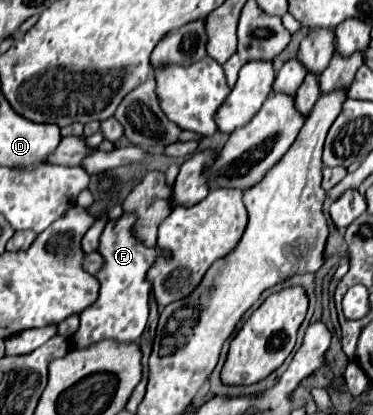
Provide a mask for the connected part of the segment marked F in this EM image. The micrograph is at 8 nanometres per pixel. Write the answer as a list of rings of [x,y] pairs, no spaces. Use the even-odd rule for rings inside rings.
[[[123,213],[119,219],[107,221],[97,251],[103,257],[103,267],[95,275],[101,289],[99,299],[81,313],[81,327],[73,335],[73,347],[89,347],[103,339],[117,339],[123,343],[133,343],[141,337],[147,315],[149,315],[149,293],[151,283],[147,279],[147,271],[159,257],[169,257],[169,251],[155,246],[146,247],[137,239],[132,227],[137,220],[134,213]]]

